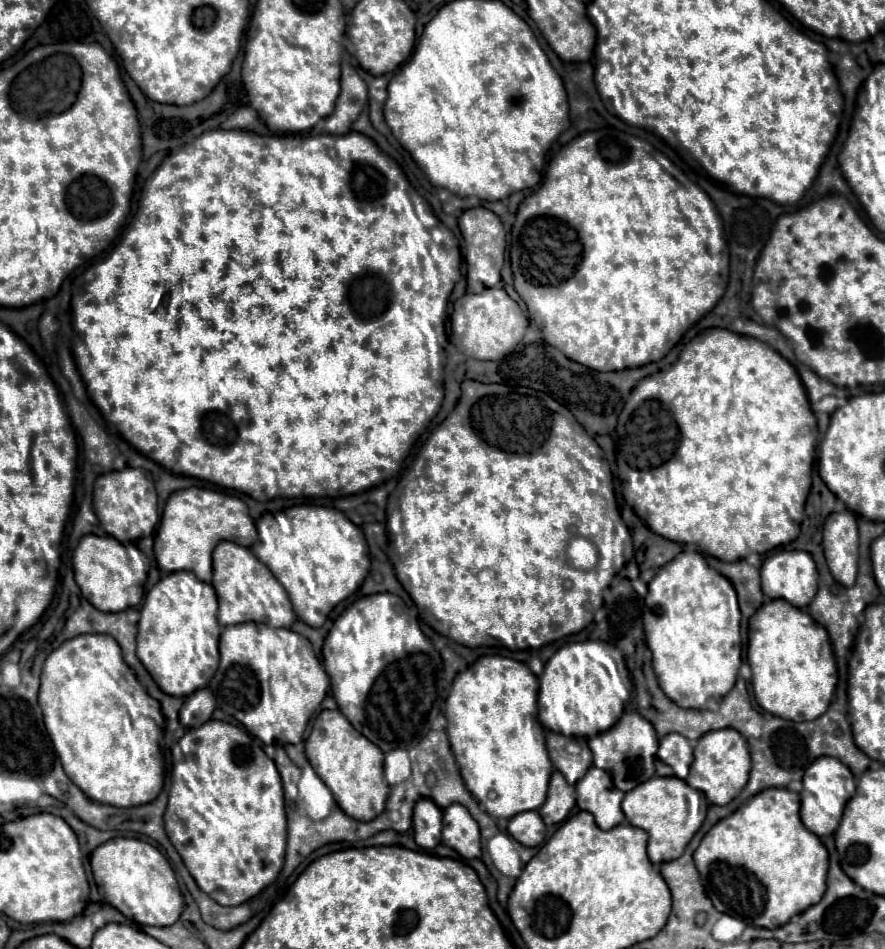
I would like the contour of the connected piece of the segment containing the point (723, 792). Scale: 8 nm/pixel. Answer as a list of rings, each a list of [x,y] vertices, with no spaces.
[[[733,728],[713,730],[699,738],[695,746],[695,760],[687,777],[687,784],[705,792],[707,800],[717,806],[729,804],[733,798],[739,796],[743,786],[749,780],[751,772],[751,756],[747,748],[747,740]]]

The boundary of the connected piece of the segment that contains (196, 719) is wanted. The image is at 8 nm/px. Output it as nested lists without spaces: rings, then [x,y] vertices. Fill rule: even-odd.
[[[201,688],[185,698],[179,710],[179,720],[185,728],[197,728],[211,718],[213,710],[215,710],[213,694],[209,694],[207,688]]]

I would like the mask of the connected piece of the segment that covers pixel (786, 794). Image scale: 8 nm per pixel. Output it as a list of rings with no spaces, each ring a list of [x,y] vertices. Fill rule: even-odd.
[[[767,788],[755,794],[749,802],[737,808],[727,818],[719,820],[701,840],[699,848],[693,854],[695,866],[701,874],[707,896],[713,906],[733,918],[743,920],[745,924],[779,928],[791,920],[791,916],[807,910],[817,904],[825,894],[825,878],[829,868],[827,848],[821,840],[809,832],[799,816],[801,796],[787,788]]]

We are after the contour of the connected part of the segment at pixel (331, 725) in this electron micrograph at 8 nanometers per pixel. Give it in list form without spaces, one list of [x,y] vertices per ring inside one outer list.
[[[323,710],[317,716],[305,742],[305,752],[313,770],[327,784],[337,806],[347,816],[369,822],[385,810],[389,784],[383,776],[383,752],[359,734],[339,710]]]

